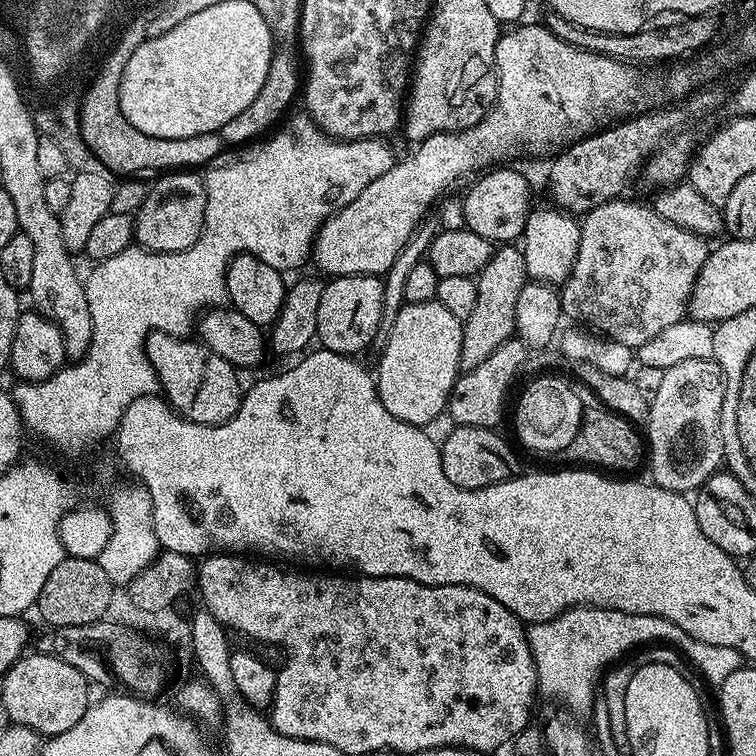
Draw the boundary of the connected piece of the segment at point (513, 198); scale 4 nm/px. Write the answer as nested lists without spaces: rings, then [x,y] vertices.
[[[504,166],[485,171],[481,180],[473,179],[472,189],[462,196],[464,227],[469,228],[474,234],[482,234],[482,238],[492,241],[496,246],[504,246],[523,237],[528,214],[534,204],[527,178],[512,168],[500,167]]]

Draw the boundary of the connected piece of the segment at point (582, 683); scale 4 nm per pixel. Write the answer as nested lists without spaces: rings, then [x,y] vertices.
[[[569,608],[560,616],[528,624],[528,645],[536,663],[536,678],[541,693],[553,696],[560,704],[569,708],[576,718],[588,716],[592,703],[598,700],[598,681],[609,666],[621,659],[623,652],[636,648],[639,644],[652,644],[655,640],[665,640],[688,655],[688,660],[709,680],[719,686],[742,667],[742,657],[736,648],[730,646],[710,646],[698,642],[682,626],[661,616],[646,614],[626,614],[609,608]]]

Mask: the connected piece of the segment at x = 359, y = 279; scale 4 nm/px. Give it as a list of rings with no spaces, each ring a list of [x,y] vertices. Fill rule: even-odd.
[[[337,276],[324,286],[322,302],[318,302],[316,340],[321,349],[341,352],[344,356],[360,354],[371,345],[382,318],[384,282],[380,276]]]

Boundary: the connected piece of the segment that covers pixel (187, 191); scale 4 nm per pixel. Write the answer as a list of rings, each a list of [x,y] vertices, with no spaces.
[[[172,170],[148,189],[146,202],[134,217],[134,240],[148,252],[181,252],[198,242],[204,228],[206,190],[204,181],[195,171]]]

